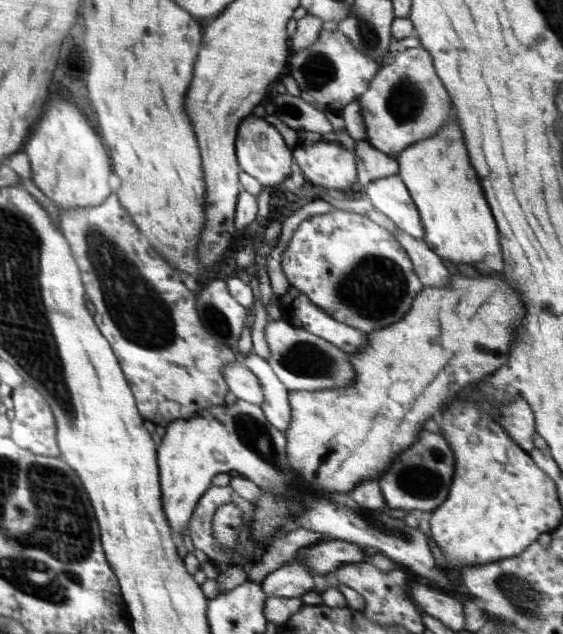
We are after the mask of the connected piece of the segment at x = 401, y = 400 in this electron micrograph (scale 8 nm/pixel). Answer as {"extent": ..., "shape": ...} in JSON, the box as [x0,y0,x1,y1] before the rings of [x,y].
{"extent":[285,272,524,492],"shape":[[[496,272],[498,276],[492,274],[482,274],[476,278],[466,278],[466,276],[452,276],[448,288],[424,288],[416,293],[412,306],[406,316],[398,322],[393,322],[390,326],[382,328],[382,330],[367,333],[367,345],[357,353],[349,355],[349,363],[352,364],[356,373],[356,380],[352,386],[348,388],[332,388],[308,391],[291,391],[289,393],[289,405],[291,406],[291,421],[285,430],[286,439],[286,457],[288,464],[297,472],[299,481],[297,486],[301,488],[309,488],[311,492],[350,492],[357,484],[360,484],[367,478],[380,477],[381,474],[395,461],[395,458],[402,454],[407,448],[411,448],[414,442],[419,439],[419,434],[423,430],[423,424],[444,404],[448,402],[454,394],[458,394],[464,386],[468,386],[470,382],[481,380],[486,375],[493,374],[500,367],[507,364],[509,359],[509,350],[511,344],[516,342],[516,326],[520,326],[524,322],[524,306],[522,300],[518,296],[516,290],[512,290],[504,280],[502,272]]]}

